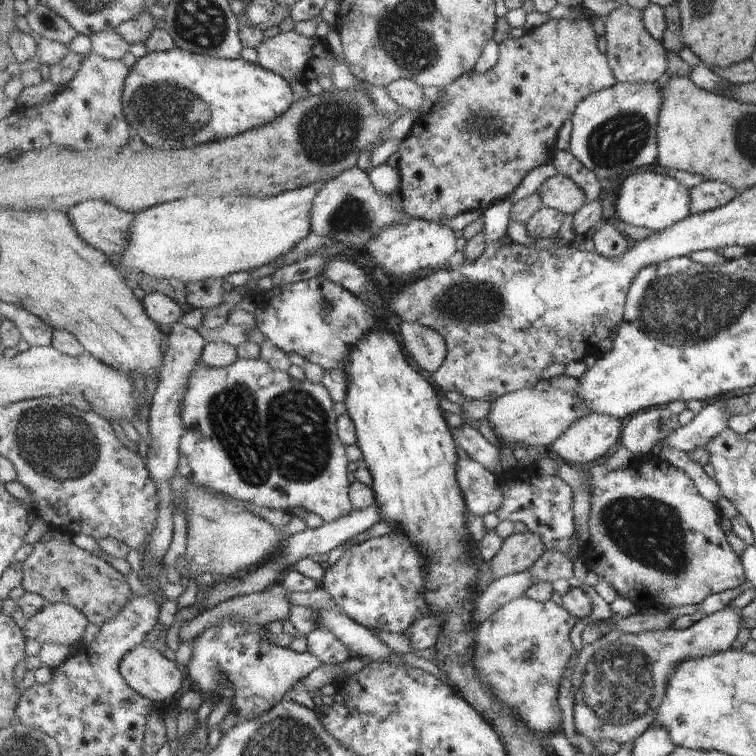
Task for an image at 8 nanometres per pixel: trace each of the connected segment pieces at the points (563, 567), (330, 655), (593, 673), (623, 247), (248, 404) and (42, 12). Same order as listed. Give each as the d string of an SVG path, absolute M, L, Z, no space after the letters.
M546 550L529 572L538 582L554 583L556 580L573 578L573 560L559 552L559 550Z
M325 629L314 630L305 637L307 638L307 648L309 648L307 651L313 656L317 656L322 665L343 663L350 657L347 646Z
M725 608L706 615L686 629L670 627L641 634L611 631L597 642L583 645L574 658L570 679L577 690L573 708L576 734L591 742L606 740L632 745L654 726L673 668L685 658L701 658L727 650L740 628L739 609Z
M613 219L600 223L592 236L597 254L613 258L613 260L621 258L629 250L629 240L621 232L620 225Z
M239 358L227 368L209 368L201 361L189 376L189 390L183 402L185 436L181 438L178 470L189 482L252 502L270 513L302 507L318 514L324 523L341 520L353 512L347 483L347 450L337 434L334 400L322 382L298 382L291 374L275 370L260 359Z
M38 2L37 8L33 8L33 10L29 9L25 18L32 31L41 37L45 37L53 42L58 42L59 44L68 45L69 42L73 42L73 38L77 38L79 34L66 18L59 16L55 10L51 10L49 6L45 6L43 2Z

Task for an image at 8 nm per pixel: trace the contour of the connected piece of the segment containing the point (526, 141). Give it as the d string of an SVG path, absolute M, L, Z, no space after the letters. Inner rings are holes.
M581 18L581 20L548 20L540 27L527 31L520 38L511 37L509 40L505 40L503 44L499 45L499 54L499 64L493 70L489 70L485 74L479 74L473 69L471 72L465 72L459 80L455 80L447 88L442 88L443 100L441 100L441 104L437 104L435 110L427 116L420 116L405 140L398 146L400 153L399 172L401 172L400 196L402 197L402 205L410 217L445 225L446 222L455 220L461 214L486 211L497 200L509 198L531 170L535 170L537 166L552 162L552 158L557 151L555 148L557 132L559 132L559 128L563 126L565 120L573 118L580 102L583 102L588 96L611 88L618 83L613 69L609 66L608 56L606 53L603 54L599 50L599 46L597 46L596 29L588 21L588 18Z

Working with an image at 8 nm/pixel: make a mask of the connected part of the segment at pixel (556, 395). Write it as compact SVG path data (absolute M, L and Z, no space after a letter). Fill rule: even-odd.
M552 388L545 392L521 389L493 402L493 408L486 418L502 445L524 444L528 448L535 447L540 451L546 451L571 428L573 422L587 414L591 414L591 408L585 406L585 402L572 392Z

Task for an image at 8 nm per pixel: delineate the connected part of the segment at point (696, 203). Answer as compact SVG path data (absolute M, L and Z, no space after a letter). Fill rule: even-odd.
M703 181L699 185L689 188L689 216L717 210L731 202L733 198L737 198L738 193L726 184Z

